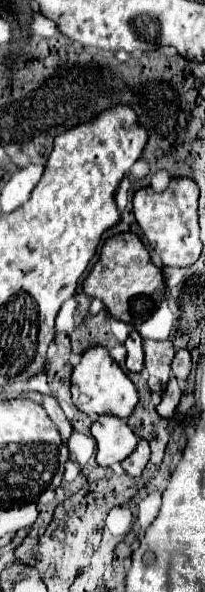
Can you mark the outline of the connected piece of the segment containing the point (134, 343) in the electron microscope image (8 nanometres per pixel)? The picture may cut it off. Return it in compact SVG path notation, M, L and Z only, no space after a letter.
M131 331L127 341L125 341L125 347L127 347L127 369L133 371L133 373L139 373L143 369L143 361L145 361L145 355L143 355L143 339L137 331Z

